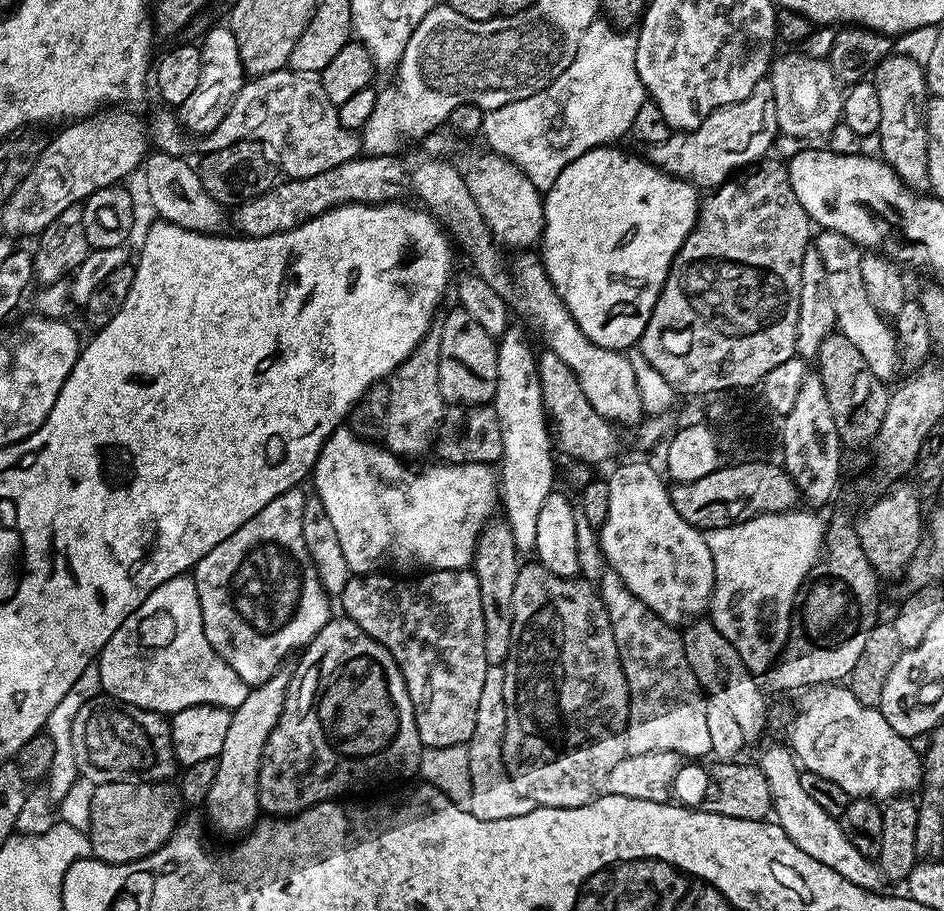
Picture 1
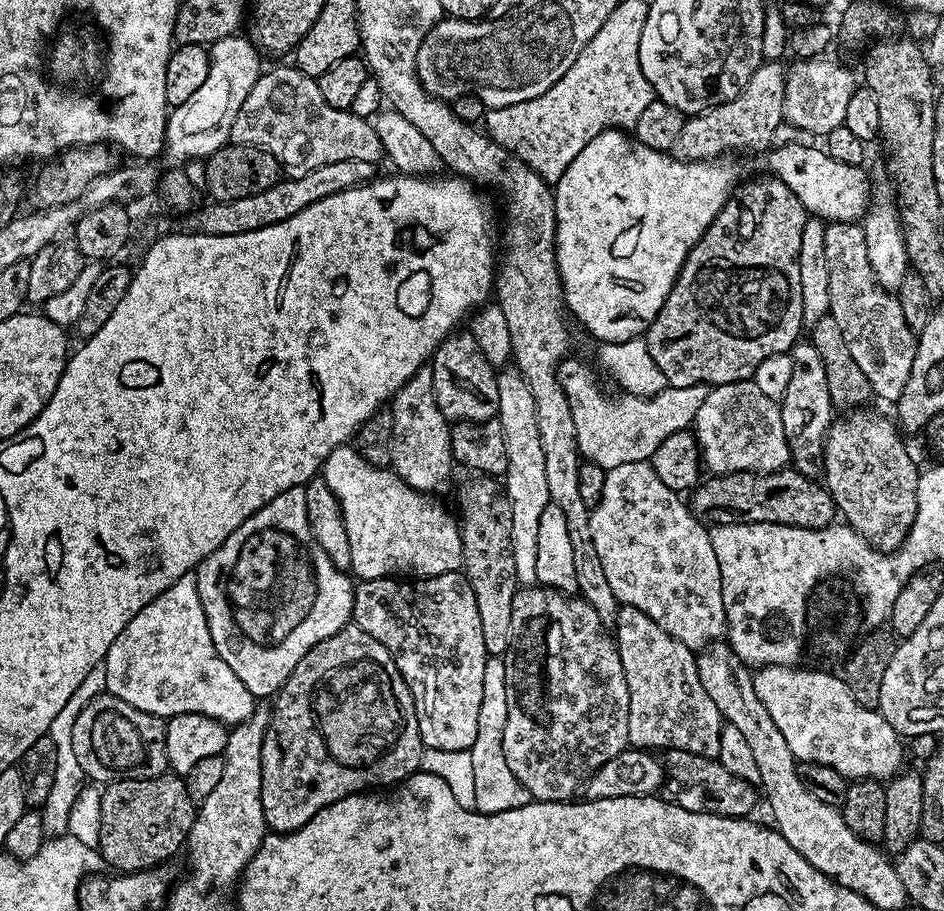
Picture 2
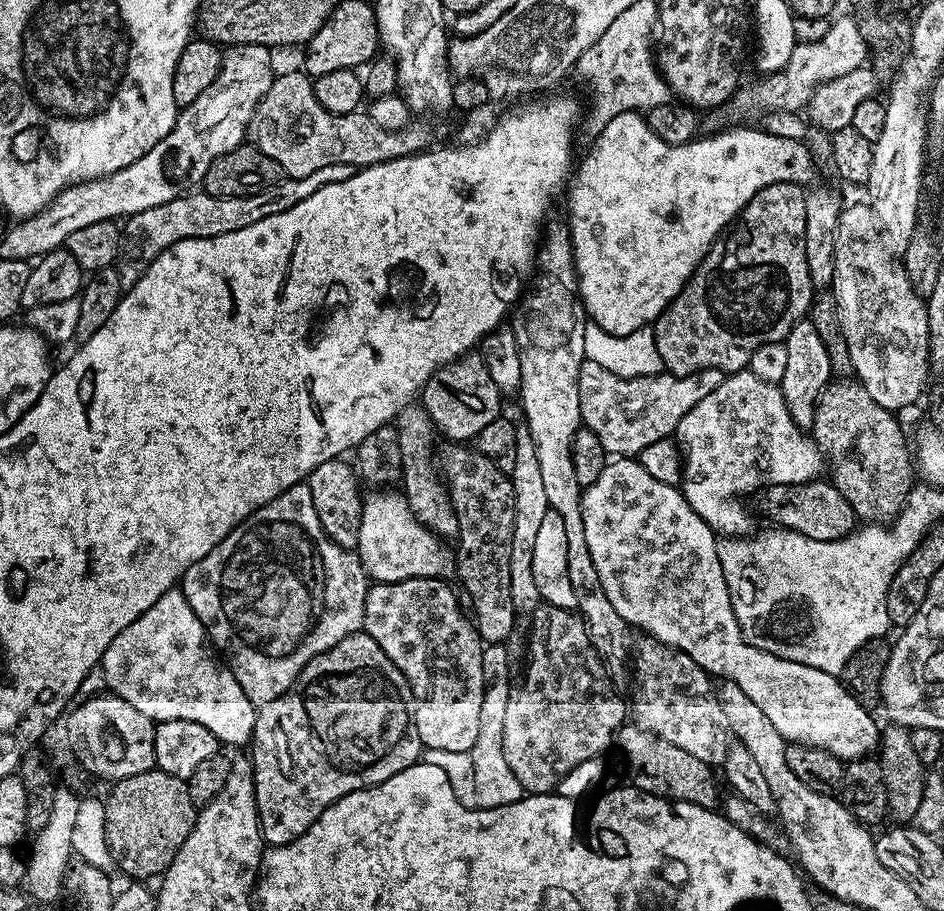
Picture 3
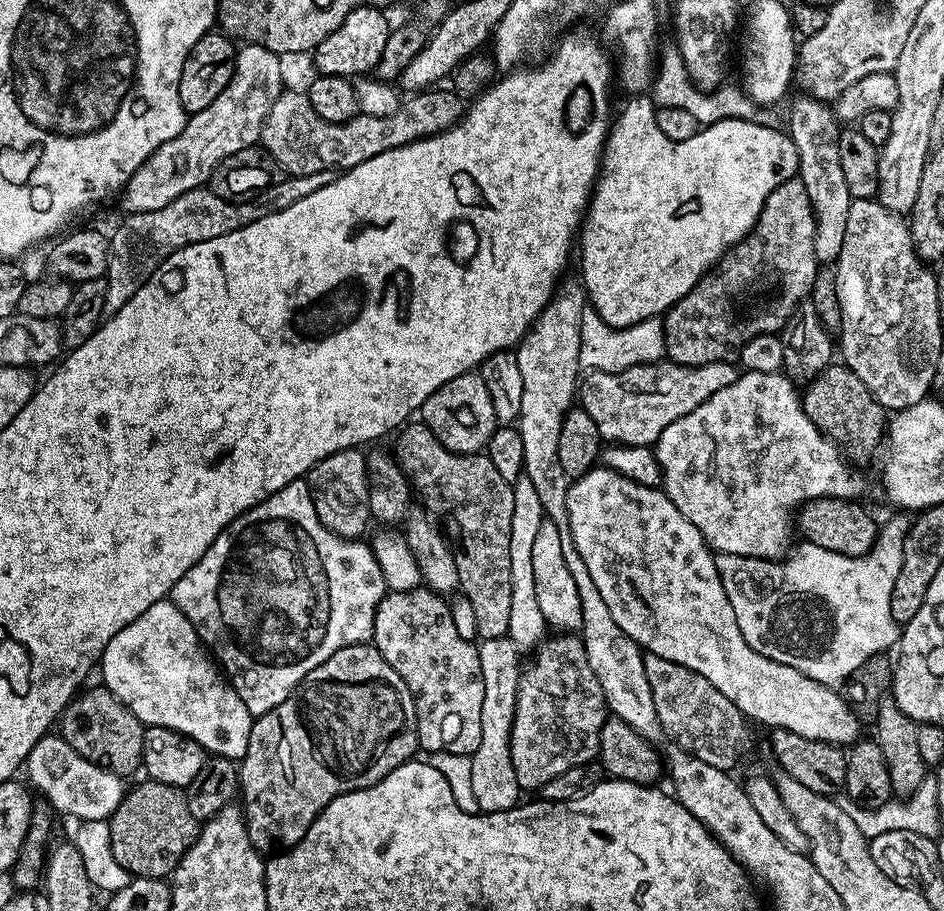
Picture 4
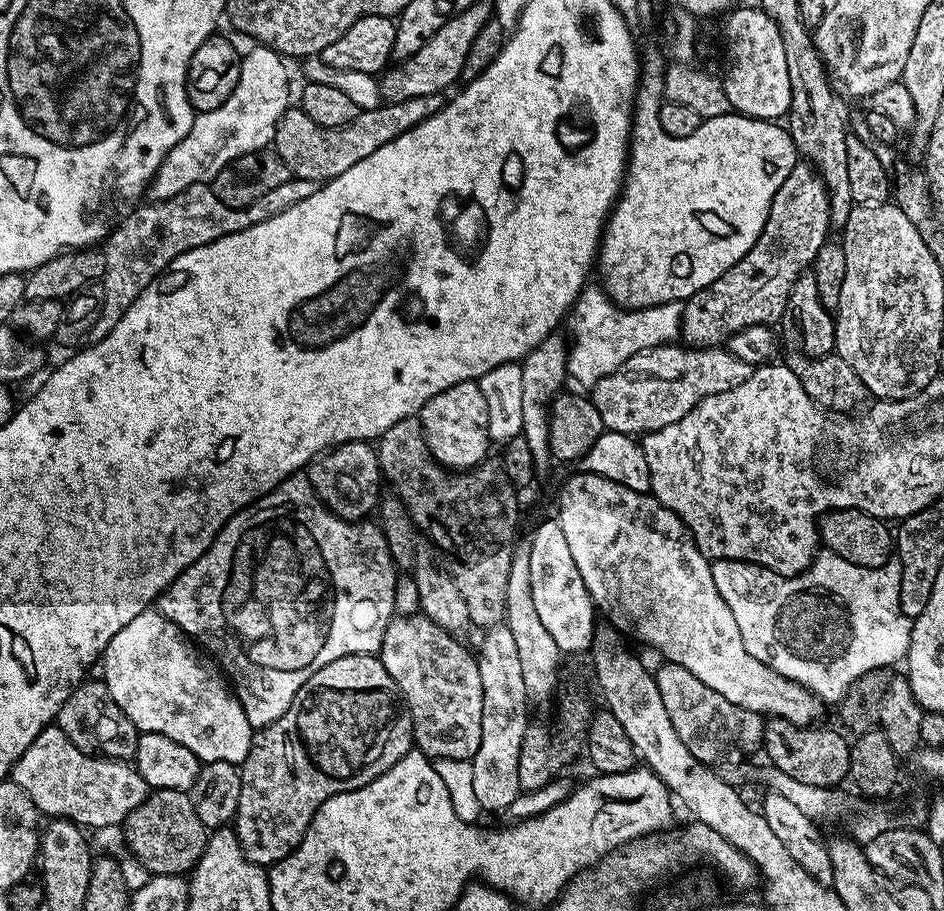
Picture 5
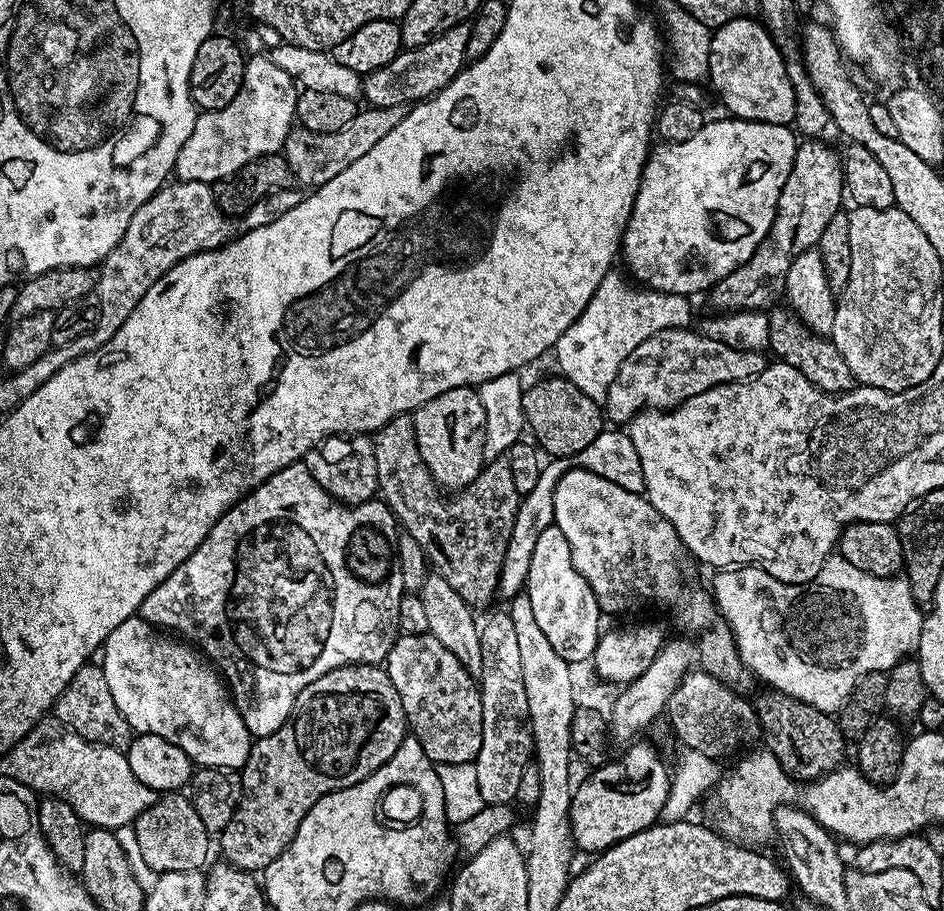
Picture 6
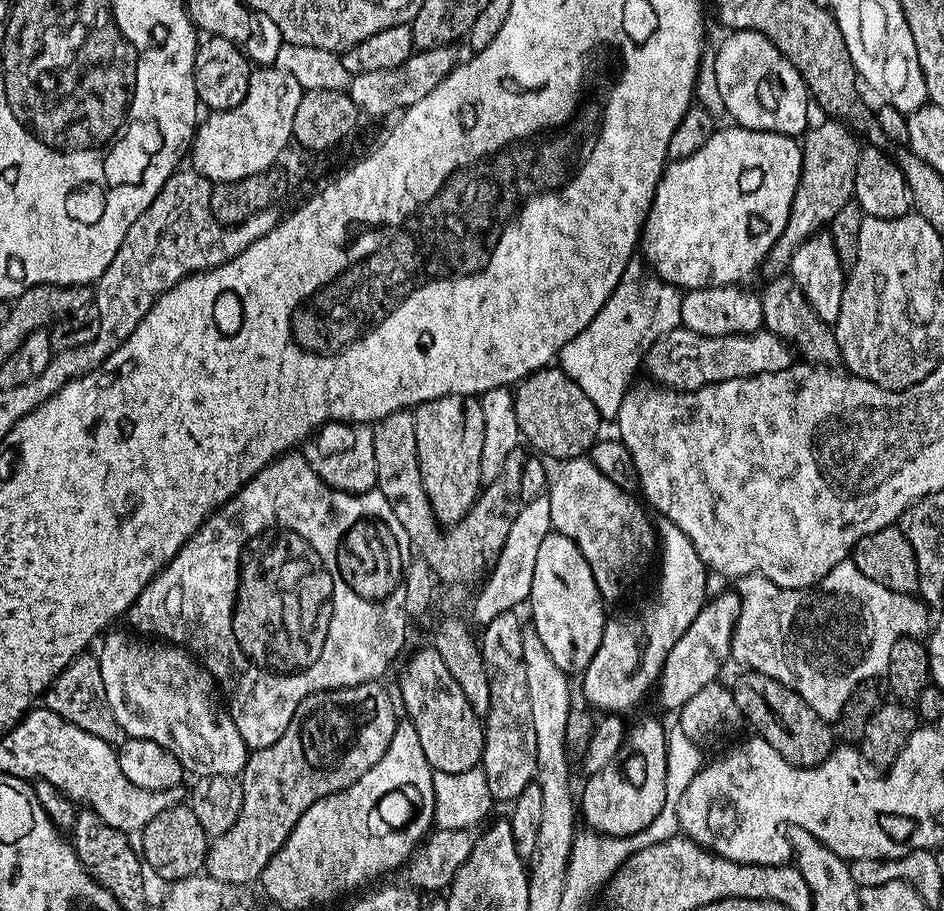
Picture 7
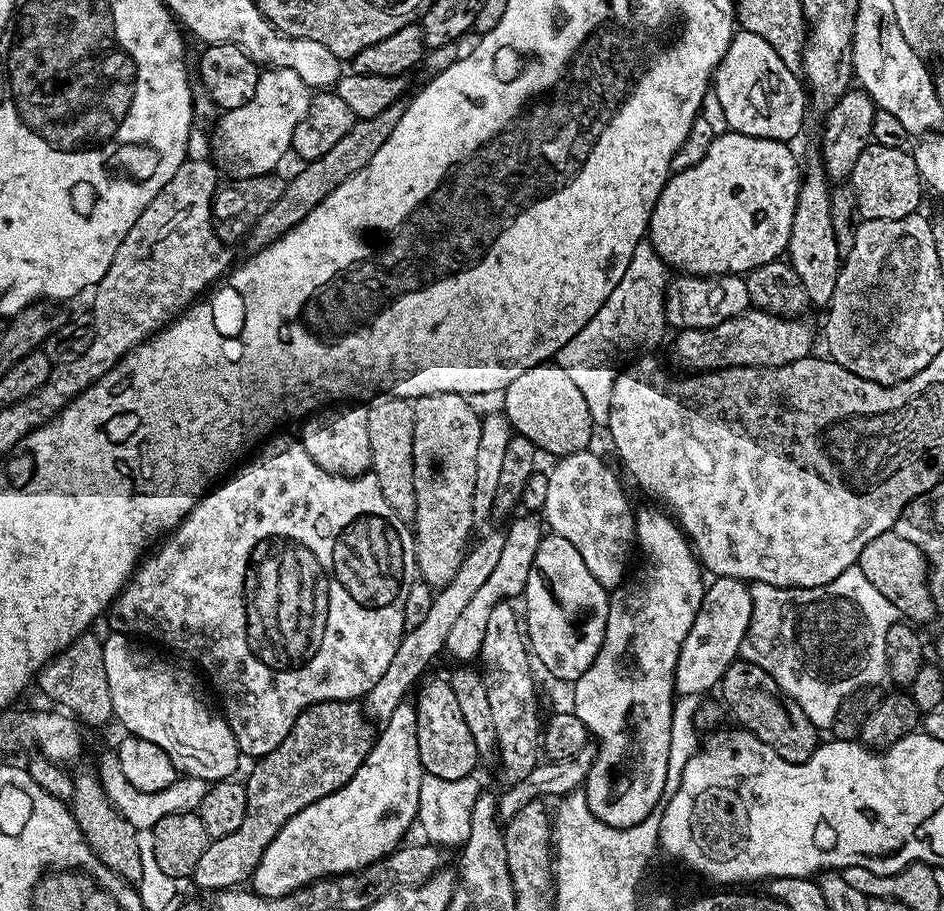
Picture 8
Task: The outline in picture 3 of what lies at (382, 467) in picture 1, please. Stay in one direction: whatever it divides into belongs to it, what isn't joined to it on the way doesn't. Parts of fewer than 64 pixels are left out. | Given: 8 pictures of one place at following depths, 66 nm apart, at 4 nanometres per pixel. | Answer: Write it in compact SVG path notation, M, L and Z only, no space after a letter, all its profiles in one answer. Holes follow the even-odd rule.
M368 495L372 496L362 500L356 553L369 579L375 583L393 584L416 577L443 577L450 566L449 551L447 554L438 536L415 520L403 495Z

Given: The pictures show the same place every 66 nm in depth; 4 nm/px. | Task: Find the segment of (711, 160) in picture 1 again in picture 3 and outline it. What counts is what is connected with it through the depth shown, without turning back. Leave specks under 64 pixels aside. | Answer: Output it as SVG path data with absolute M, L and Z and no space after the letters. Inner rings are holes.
M846 14L841 20L833 19L823 35L821 41L797 43L790 62L782 70L765 75L761 84L752 84L744 97L739 97L740 104L744 108L757 108L760 114L776 111L788 111L799 113L807 105L818 88L832 79L842 78L844 74L865 67L864 60L870 55L870 49L858 34L858 26L853 17Z

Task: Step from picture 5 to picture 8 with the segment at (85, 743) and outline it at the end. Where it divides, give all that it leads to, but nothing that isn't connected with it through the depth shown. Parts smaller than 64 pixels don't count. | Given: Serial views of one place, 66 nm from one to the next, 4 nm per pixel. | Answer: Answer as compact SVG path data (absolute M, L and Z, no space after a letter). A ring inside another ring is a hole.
M93 634L79 636L66 650L62 650L46 665L38 677L38 685L53 700L53 705L63 706L77 721L83 725L90 724L100 728L103 724L113 723L112 699L110 698L110 682L106 682L106 658L101 637Z

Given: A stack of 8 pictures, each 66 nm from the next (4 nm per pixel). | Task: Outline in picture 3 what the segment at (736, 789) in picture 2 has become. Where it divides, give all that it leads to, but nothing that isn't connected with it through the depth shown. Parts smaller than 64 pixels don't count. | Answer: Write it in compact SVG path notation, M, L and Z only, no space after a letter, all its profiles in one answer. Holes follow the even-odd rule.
M625 722L616 733L615 747L620 747L628 768L633 772L631 783L641 792L663 794L673 800L688 800L699 808L715 809L716 799L720 796L720 788L712 777L713 765L694 758L694 754L686 754L686 750L678 750L662 738L649 732L643 732L634 722Z

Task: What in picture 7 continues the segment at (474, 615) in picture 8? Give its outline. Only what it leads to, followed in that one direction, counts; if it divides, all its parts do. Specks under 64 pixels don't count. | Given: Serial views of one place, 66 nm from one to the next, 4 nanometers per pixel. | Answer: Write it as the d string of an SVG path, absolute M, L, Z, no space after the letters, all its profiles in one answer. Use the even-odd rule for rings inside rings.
M545 478L542 486L534 494L521 499L518 515L514 518L514 526L510 526L510 534L506 534L498 567L493 572L487 573L479 585L480 593L472 604L472 616L477 620L477 625L490 623L494 618L498 618L498 614L513 611L519 600L527 601L531 597L534 586L534 554L538 554L538 542L542 542L542 534L546 534L551 527L553 527L552 480Z

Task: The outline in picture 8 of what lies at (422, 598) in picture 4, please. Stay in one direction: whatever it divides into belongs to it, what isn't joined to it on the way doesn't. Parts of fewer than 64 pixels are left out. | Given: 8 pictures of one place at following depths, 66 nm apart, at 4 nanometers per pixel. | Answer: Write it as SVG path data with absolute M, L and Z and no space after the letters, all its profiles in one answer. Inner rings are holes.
M425 679L419 685L420 700L416 705L416 729L418 730L418 754L425 773L434 778L466 778L477 771L478 757L474 738L462 718L457 695L451 689L449 681Z

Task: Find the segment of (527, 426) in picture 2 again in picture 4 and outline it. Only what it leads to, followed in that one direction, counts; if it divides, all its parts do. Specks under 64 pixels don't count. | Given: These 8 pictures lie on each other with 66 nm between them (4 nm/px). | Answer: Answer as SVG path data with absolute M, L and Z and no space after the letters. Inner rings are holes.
M526 475L512 485L514 494L514 518L510 522L510 626L508 636L521 650L535 650L546 636L542 610L538 606L538 594L534 591L534 541L538 526L546 519L544 507L534 490L534 482Z

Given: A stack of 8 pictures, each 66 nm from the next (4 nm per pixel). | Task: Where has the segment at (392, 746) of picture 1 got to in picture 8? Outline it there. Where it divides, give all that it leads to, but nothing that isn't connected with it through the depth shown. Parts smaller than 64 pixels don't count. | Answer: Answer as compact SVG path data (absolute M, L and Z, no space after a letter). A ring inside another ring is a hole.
M327 700L311 704L290 726L290 734L270 754L259 757L246 779L246 818L234 834L211 841L191 879L209 890L243 885L258 866L266 846L274 842L278 830L306 806L334 794L362 766L374 743L374 724L365 716L363 707L354 700Z

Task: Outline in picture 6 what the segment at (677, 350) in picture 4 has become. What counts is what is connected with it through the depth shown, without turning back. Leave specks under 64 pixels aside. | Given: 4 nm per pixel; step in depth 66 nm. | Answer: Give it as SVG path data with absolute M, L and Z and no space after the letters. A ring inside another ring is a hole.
M805 139L797 143L796 153L790 166L790 174L782 186L782 194L778 194L778 206L776 217L758 250L754 250L752 257L742 266L738 266L729 276L722 278L710 290L712 304L721 313L729 312L754 312L757 310L768 310L777 303L776 295L779 297L784 290L784 279L790 270L790 262L798 258L798 254L815 249L822 238L822 230L830 223L830 218L841 211L846 200L846 189L844 187L844 169L842 167L842 156L839 151L835 152L832 146L818 139Z

